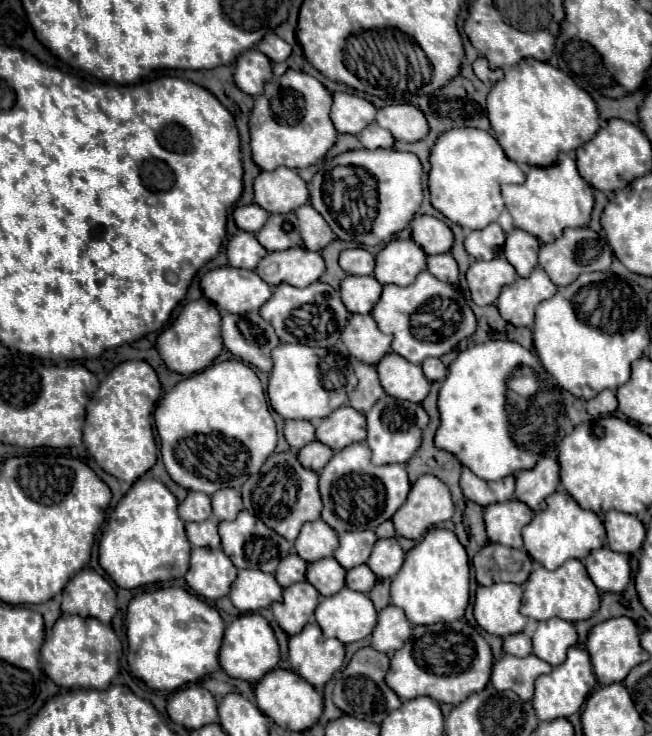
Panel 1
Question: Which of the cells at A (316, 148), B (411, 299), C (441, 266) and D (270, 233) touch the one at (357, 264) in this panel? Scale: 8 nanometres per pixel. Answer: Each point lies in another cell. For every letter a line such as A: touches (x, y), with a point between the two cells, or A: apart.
A: apart
B: apart
C: apart
D: apart

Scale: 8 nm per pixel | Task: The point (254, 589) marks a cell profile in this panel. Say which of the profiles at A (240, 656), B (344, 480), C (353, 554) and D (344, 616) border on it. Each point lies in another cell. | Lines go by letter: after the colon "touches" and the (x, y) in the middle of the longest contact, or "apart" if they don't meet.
A: touches (250, 611)
B: apart
C: apart
D: apart

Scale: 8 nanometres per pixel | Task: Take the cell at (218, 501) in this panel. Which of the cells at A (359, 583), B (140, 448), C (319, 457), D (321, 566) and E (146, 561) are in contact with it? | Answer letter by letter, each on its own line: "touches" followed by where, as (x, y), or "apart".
A: apart
B: apart
C: apart
D: apart
E: apart

